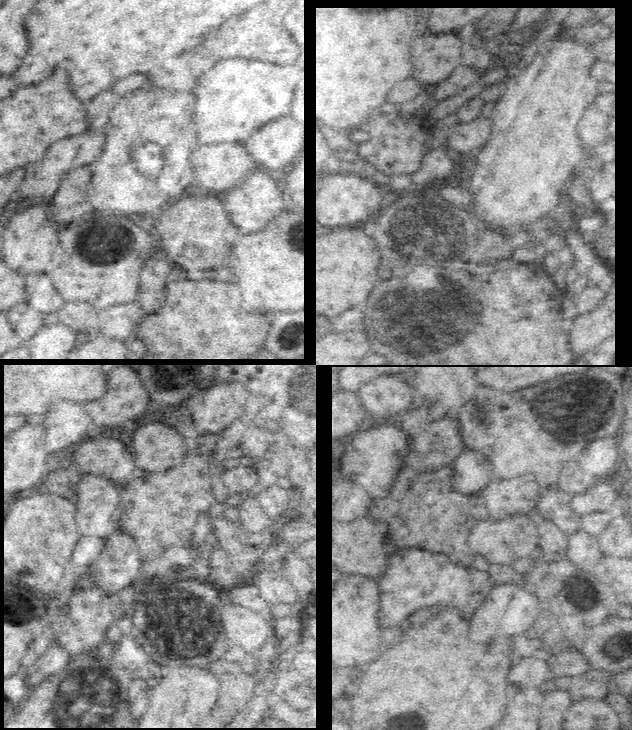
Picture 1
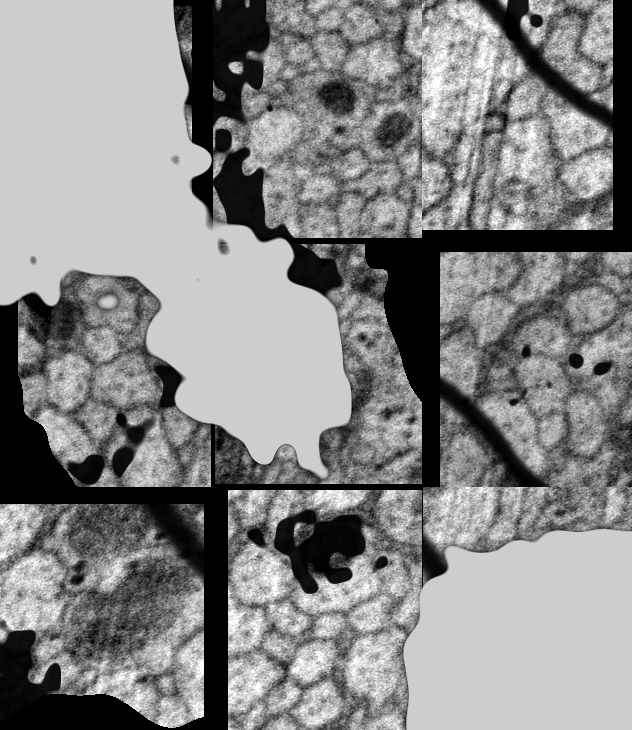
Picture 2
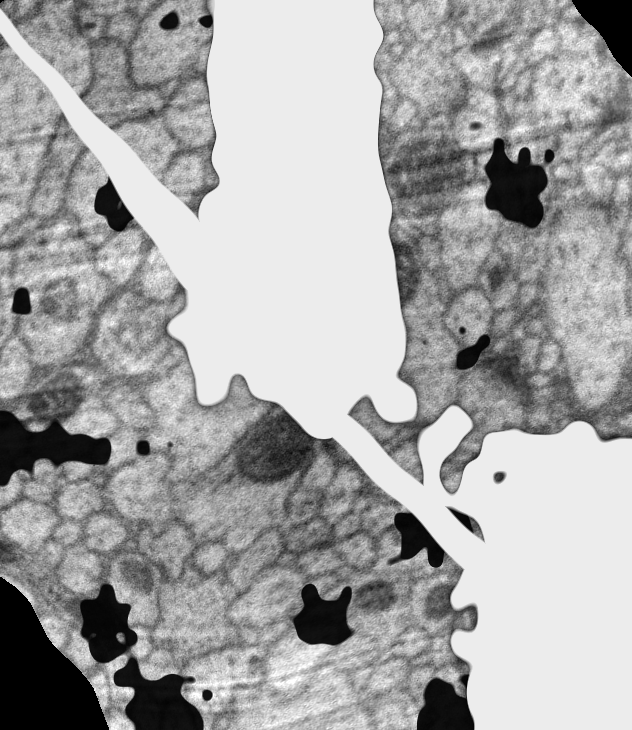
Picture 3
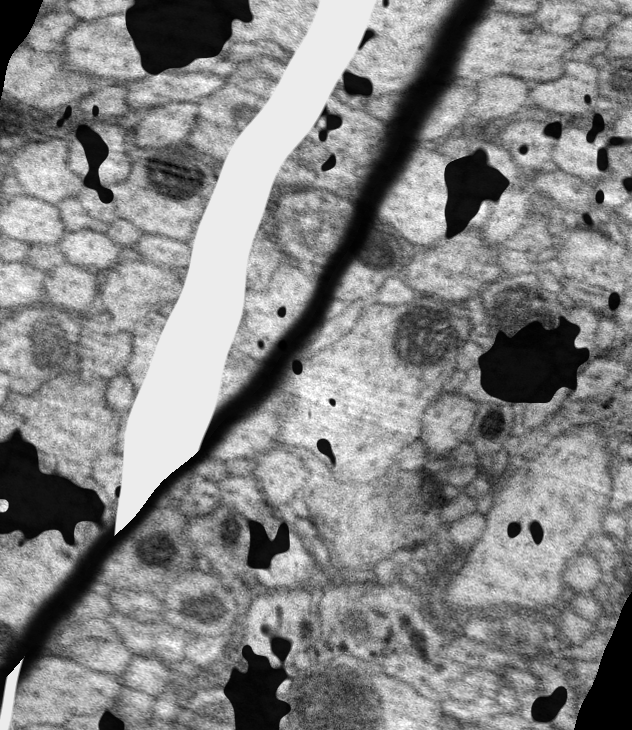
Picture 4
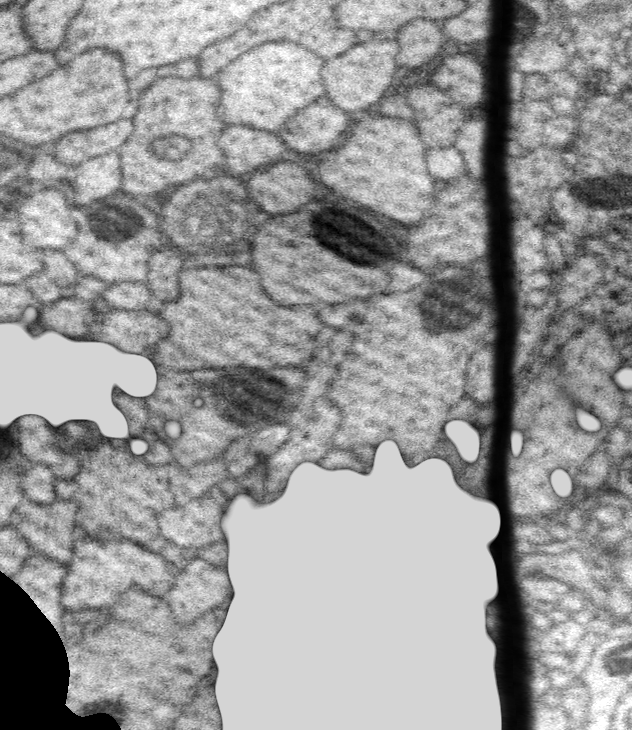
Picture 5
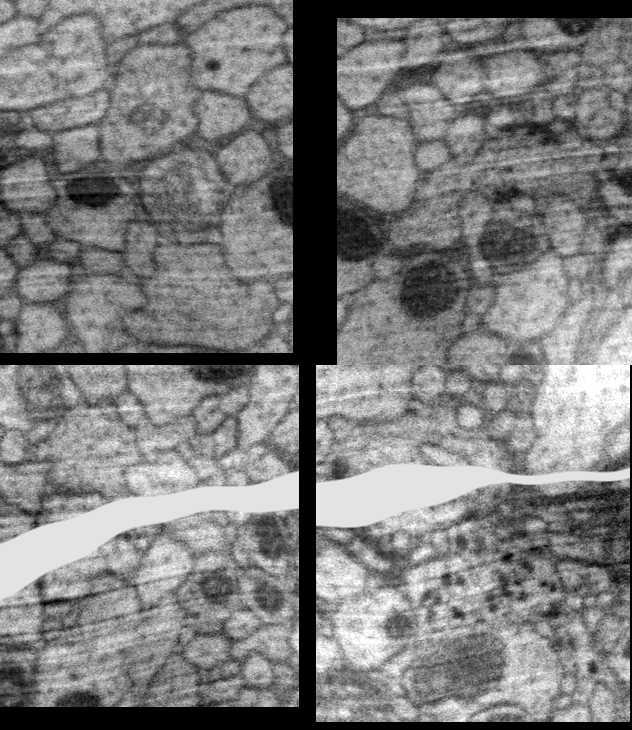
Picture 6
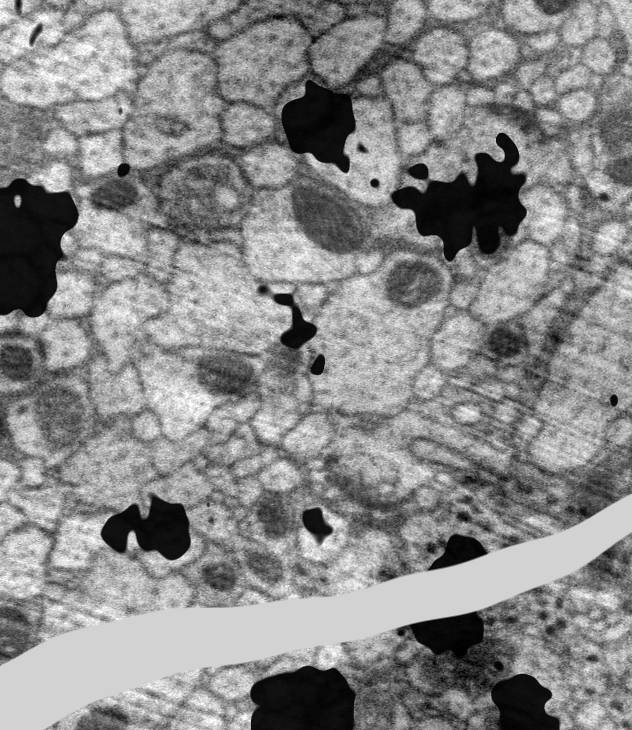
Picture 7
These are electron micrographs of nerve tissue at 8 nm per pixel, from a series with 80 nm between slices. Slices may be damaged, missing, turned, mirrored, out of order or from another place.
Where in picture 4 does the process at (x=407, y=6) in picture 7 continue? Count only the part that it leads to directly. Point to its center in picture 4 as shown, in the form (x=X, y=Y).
(x=501, y=96)

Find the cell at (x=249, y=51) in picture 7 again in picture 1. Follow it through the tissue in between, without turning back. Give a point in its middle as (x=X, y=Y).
(x=234, y=98)

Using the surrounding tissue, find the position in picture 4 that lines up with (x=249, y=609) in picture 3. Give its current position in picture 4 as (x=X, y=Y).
(x=110, y=478)

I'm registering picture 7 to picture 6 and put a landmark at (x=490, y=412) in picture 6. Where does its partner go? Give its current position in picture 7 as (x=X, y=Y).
(x=488, y=411)

